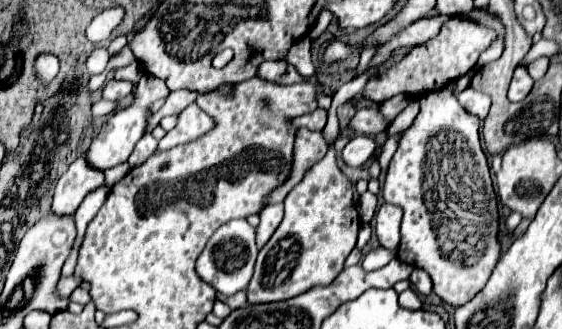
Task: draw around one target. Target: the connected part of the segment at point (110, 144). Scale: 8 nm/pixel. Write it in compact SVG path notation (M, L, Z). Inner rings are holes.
M143 75L135 87L135 97L133 97L133 103L129 107L123 107L123 109L115 109L111 113L111 117L107 119L107 123L101 127L99 135L93 139L91 147L89 147L89 153L87 153L87 161L89 165L105 171L113 165L119 165L123 161L129 159L135 143L143 137L147 125L149 125L149 119L151 119L151 105L159 99L159 97L167 97L169 95L169 89L165 87L165 83L161 83L161 79L153 77L153 75Z

